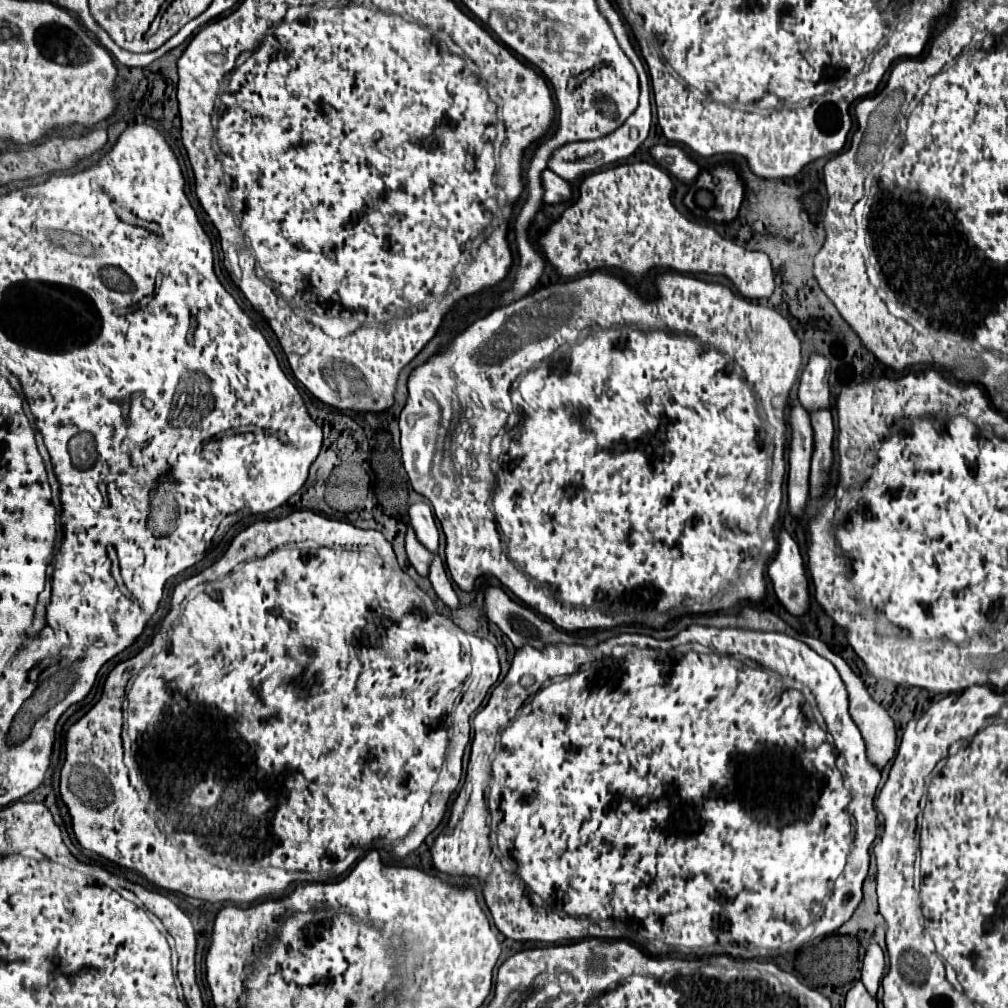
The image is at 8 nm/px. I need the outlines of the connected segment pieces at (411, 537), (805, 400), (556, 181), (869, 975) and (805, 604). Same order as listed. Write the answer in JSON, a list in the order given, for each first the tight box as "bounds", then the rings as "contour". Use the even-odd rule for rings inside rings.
[{"bounds":[405,527,433,577],"contour":[[[409,527],[407,537],[405,537],[405,549],[407,549],[409,563],[415,567],[415,571],[417,571],[421,577],[427,577],[433,553],[427,551],[427,549],[423,549],[423,545],[419,545],[419,541],[415,539],[415,533],[411,531],[411,527]]]},{"bounds":[799,355,829,413],"contour":[[[811,355],[799,379],[799,403],[807,413],[829,409],[829,361],[823,355]]]},{"bounds":[543,169,573,205],"contour":[[[549,169],[543,171],[543,189],[545,189],[545,203],[555,205],[555,203],[565,203],[567,199],[573,197],[571,185],[561,179],[559,175],[551,173]]]},{"bounds":[861,943,885,997],"contour":[[[873,943],[867,947],[867,953],[863,959],[863,969],[861,969],[861,981],[873,997],[877,995],[883,973],[885,973],[885,955],[883,955],[881,947],[877,943]]]},{"bounds":[767,531,811,617],"contour":[[[781,531],[777,541],[779,549],[775,553],[775,559],[769,563],[767,573],[771,577],[775,595],[783,603],[783,607],[791,615],[801,617],[811,607],[807,569],[797,543],[791,539],[787,531]]]}]

